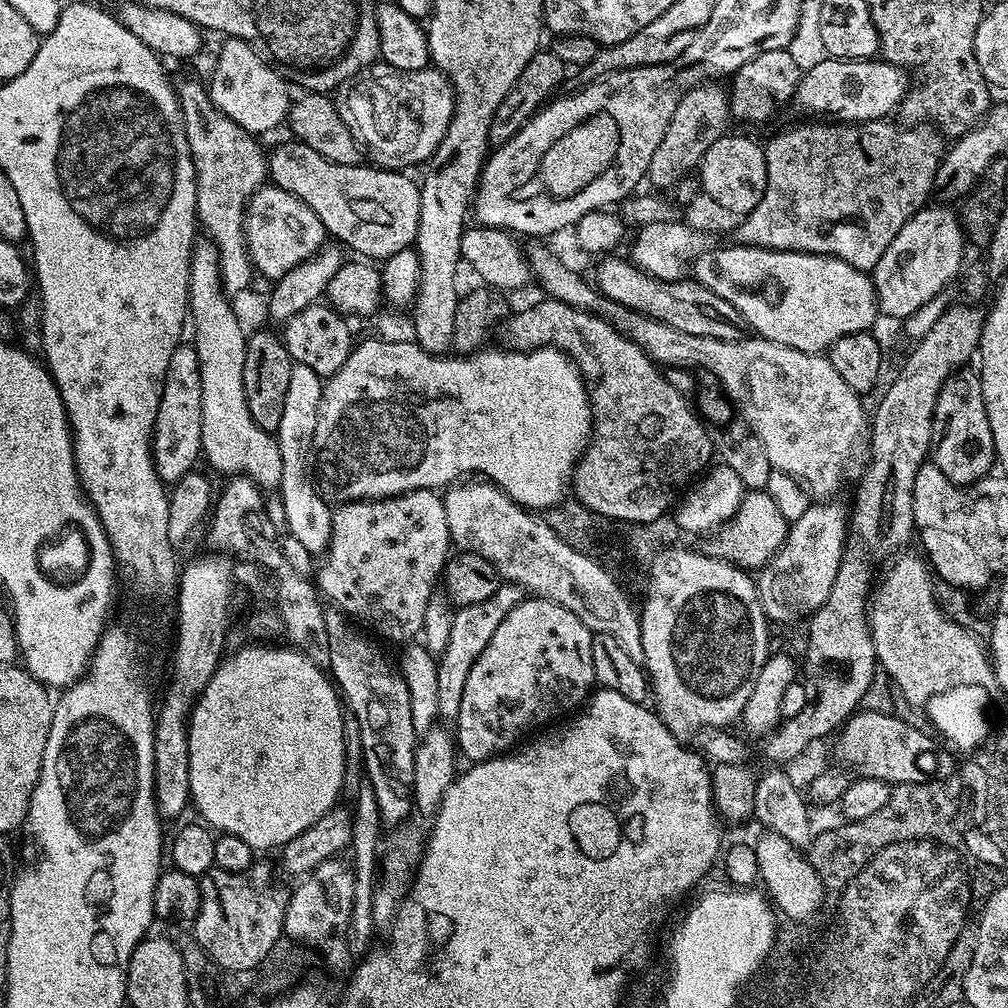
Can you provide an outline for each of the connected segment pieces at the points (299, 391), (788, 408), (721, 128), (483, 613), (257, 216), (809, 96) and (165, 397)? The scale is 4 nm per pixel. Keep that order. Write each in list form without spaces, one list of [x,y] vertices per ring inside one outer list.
[[[293,363],[290,383],[286,390],[286,403],[282,409],[282,419],[278,422],[278,430],[274,434],[278,442],[278,454],[282,454],[282,478],[278,495],[280,495],[280,508],[284,511],[284,524],[288,527],[286,532],[287,535],[298,538],[298,542],[305,546],[306,550],[310,550],[314,556],[321,555],[328,548],[332,533],[333,509],[328,508],[327,502],[316,493],[316,488],[312,485],[313,473],[310,471],[312,439],[314,429],[318,427],[318,406],[322,402],[324,386],[325,381],[318,374],[314,374],[314,370],[310,370],[310,366]]]
[[[536,242],[531,249],[527,249],[526,255],[528,258],[528,267],[531,275],[540,282],[541,286],[545,288],[547,295],[554,300],[561,300],[566,302],[570,306],[575,308],[581,308],[587,312],[594,312],[598,316],[603,316],[604,319],[608,320],[618,331],[626,338],[630,338],[635,344],[644,351],[651,360],[655,360],[657,364],[661,366],[667,366],[669,368],[687,368],[689,370],[704,369],[710,371],[718,382],[724,388],[725,394],[732,401],[735,411],[738,413],[739,419],[744,419],[746,423],[747,431],[753,432],[758,439],[762,442],[762,446],[766,446],[766,458],[770,458],[773,469],[776,472],[784,472],[786,475],[792,477],[793,480],[799,481],[803,485],[803,489],[813,501],[824,502],[829,498],[837,495],[836,491],[844,484],[844,479],[847,478],[851,472],[859,473],[863,469],[868,454],[870,451],[870,416],[866,411],[864,413],[864,404],[861,397],[854,390],[850,390],[850,386],[846,386],[846,382],[842,382],[842,378],[838,374],[838,370],[834,370],[834,366],[828,361],[827,355],[817,354],[815,352],[803,352],[802,350],[794,350],[790,346],[782,346],[778,342],[770,342],[769,340],[761,340],[759,338],[745,338],[742,340],[719,340],[718,338],[702,338],[702,334],[685,334],[682,330],[674,330],[674,326],[666,326],[666,322],[658,322],[654,318],[644,316],[640,312],[630,310],[626,306],[616,304],[613,300],[607,300],[602,293],[597,292],[595,287],[591,283],[588,284],[567,264],[564,260],[559,260],[550,249],[547,248],[547,243]]]
[[[719,83],[699,84],[697,88],[692,88],[682,98],[682,102],[678,102],[678,107],[674,110],[674,118],[670,118],[670,126],[666,126],[666,134],[662,134],[662,142],[658,142],[658,150],[654,150],[654,158],[650,158],[650,166],[648,167],[647,183],[652,183],[656,190],[664,190],[660,188],[675,189],[681,180],[689,175],[688,172],[697,167],[703,156],[706,154],[710,146],[718,141],[720,136],[725,135],[729,131],[728,120],[730,121],[730,113],[728,110],[728,94]]]
[[[502,582],[490,598],[483,602],[474,602],[474,606],[462,606],[456,608],[452,614],[450,622],[450,639],[446,642],[446,650],[438,654],[436,661],[438,676],[438,710],[439,719],[444,722],[455,722],[458,718],[458,710],[462,710],[462,694],[466,691],[466,678],[470,678],[470,670],[476,668],[478,658],[482,650],[494,638],[494,630],[502,626],[502,618],[514,610],[526,599],[526,593],[523,588],[516,584]]]
[[[275,186],[259,188],[248,199],[248,209],[244,211],[244,237],[253,269],[259,275],[261,272],[268,282],[280,280],[282,274],[286,274],[290,270],[294,270],[294,266],[306,262],[306,258],[310,258],[326,244],[326,233],[318,214],[314,214],[314,210],[310,210],[310,206],[306,206],[306,202],[302,202],[294,194]]]
[[[883,58],[823,59],[803,69],[790,105],[791,111],[796,111],[800,118],[823,118],[825,121],[841,124],[865,124],[871,120],[891,117],[908,93],[909,73]]]
[[[182,342],[170,354],[170,366],[163,376],[162,398],[158,402],[156,431],[152,433],[152,464],[165,485],[172,486],[197,467],[202,453],[202,374],[198,354],[191,343]]]

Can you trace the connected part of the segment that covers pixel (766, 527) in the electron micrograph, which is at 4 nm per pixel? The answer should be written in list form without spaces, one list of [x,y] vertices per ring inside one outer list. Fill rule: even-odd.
[[[748,490],[736,513],[703,541],[702,551],[708,556],[717,556],[719,560],[730,562],[737,568],[759,570],[770,562],[770,558],[774,558],[774,554],[784,544],[788,530],[789,525],[767,492]]]

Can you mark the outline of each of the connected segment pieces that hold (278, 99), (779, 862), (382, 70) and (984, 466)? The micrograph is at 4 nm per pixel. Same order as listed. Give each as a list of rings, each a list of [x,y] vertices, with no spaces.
[[[231,38],[223,41],[220,53],[216,56],[216,69],[212,72],[212,81],[207,81],[208,97],[214,102],[230,122],[238,122],[242,130],[253,134],[272,132],[288,118],[288,109],[292,107],[293,97],[288,97],[290,85],[276,69],[244,40]]]
[[[767,830],[761,831],[761,836],[754,840],[757,858],[757,873],[759,881],[764,882],[763,889],[772,901],[775,911],[781,917],[807,916],[808,912],[821,911],[825,900],[823,882],[814,870],[811,859],[801,849],[796,848],[782,834],[774,834]]]
[[[377,62],[341,84],[334,92],[334,103],[342,122],[350,130],[356,143],[366,149],[366,156],[377,168],[389,170],[412,170],[415,164],[423,165],[438,150],[438,142],[450,126],[456,98],[450,83],[435,66],[407,72],[383,62]]]
[[[961,370],[952,375],[942,386],[942,390],[938,394],[938,402],[934,402],[934,422],[932,423],[932,450],[930,453],[931,463],[938,466],[938,470],[942,470],[942,474],[946,474],[946,478],[950,478],[950,482],[955,484],[972,484],[976,480],[981,480],[983,476],[989,475],[993,471],[996,451],[994,450],[994,438],[990,434],[990,422],[986,414],[986,402],[982,398],[982,382],[979,375],[975,371]]]

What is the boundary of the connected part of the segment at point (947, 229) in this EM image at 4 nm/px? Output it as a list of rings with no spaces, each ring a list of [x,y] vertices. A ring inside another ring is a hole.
[[[948,206],[932,207],[919,208],[912,215],[910,222],[906,222],[906,226],[898,230],[894,242],[886,246],[886,254],[878,258],[876,267],[870,272],[879,311],[883,315],[885,312],[886,315],[893,316],[897,322],[914,314],[920,306],[945,291],[949,287],[947,284],[961,275],[962,265],[965,263],[966,237],[959,215],[953,209],[951,212],[948,209],[951,207]]]

